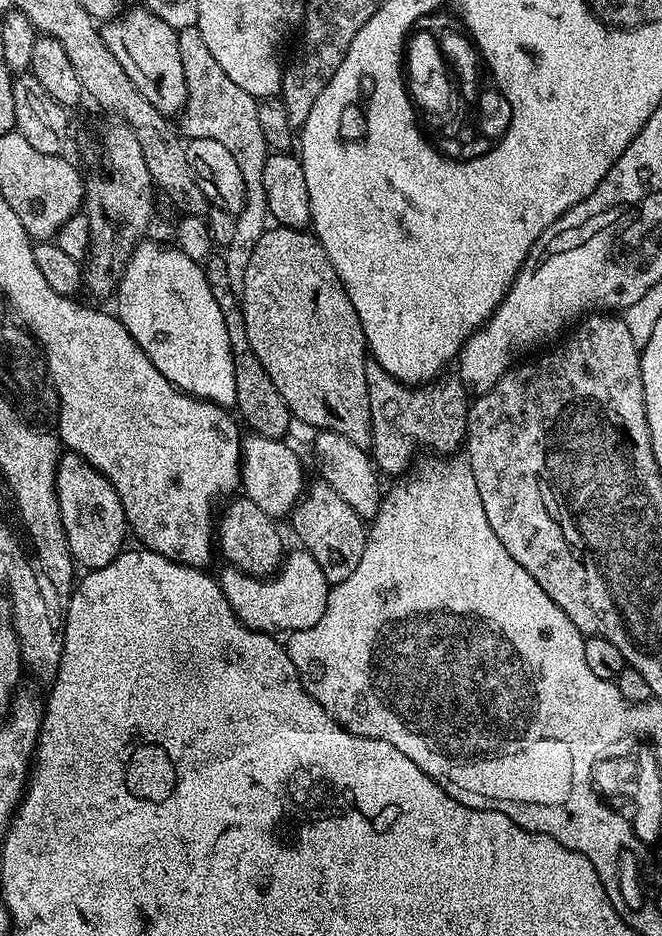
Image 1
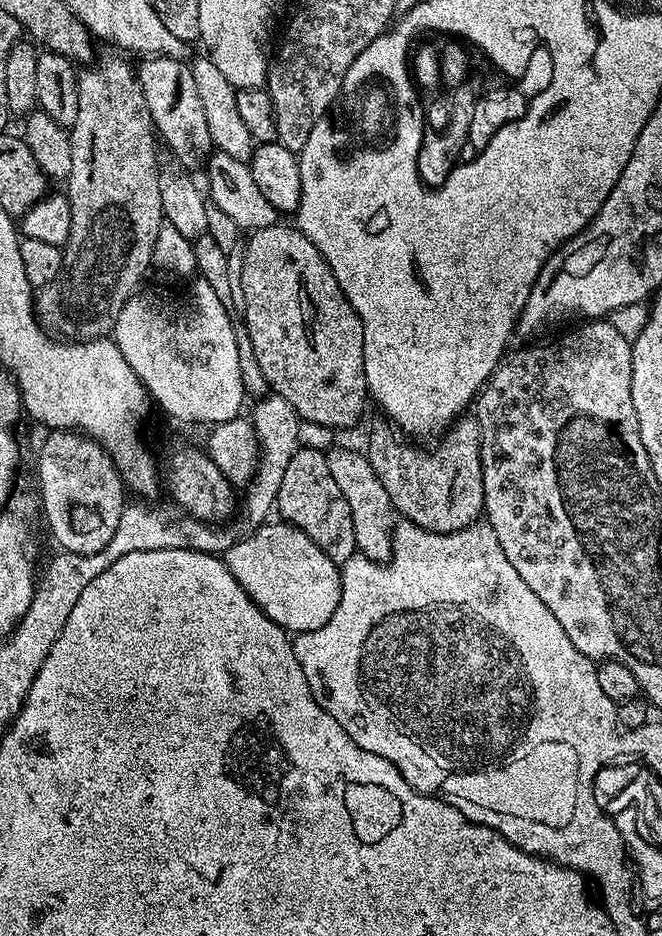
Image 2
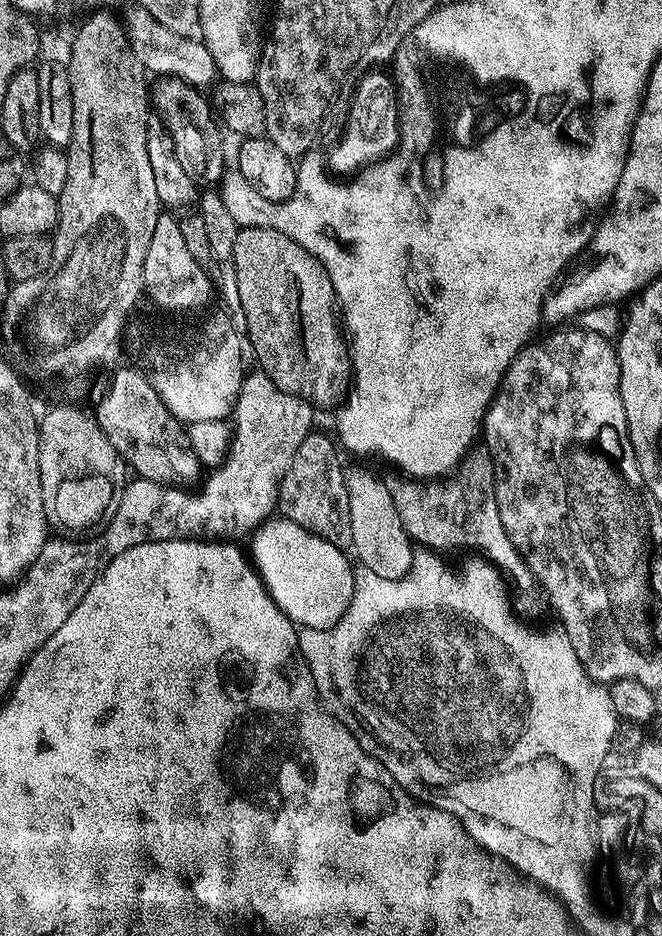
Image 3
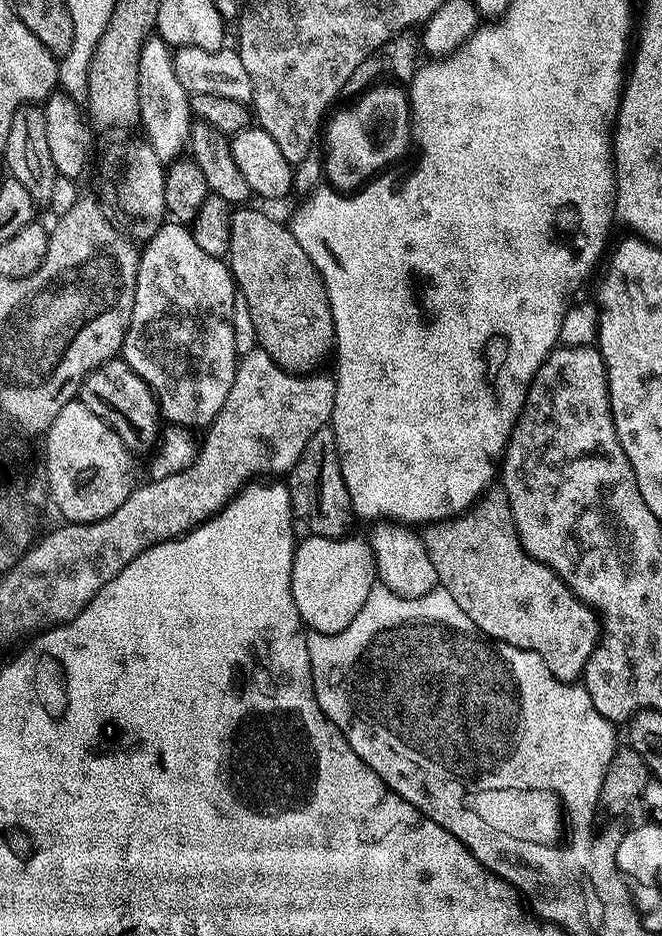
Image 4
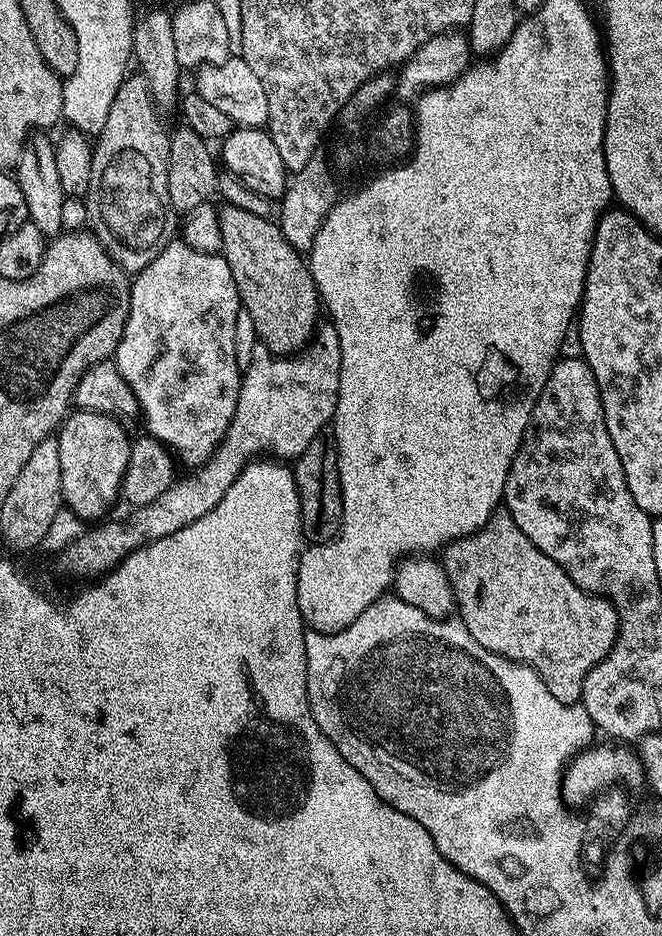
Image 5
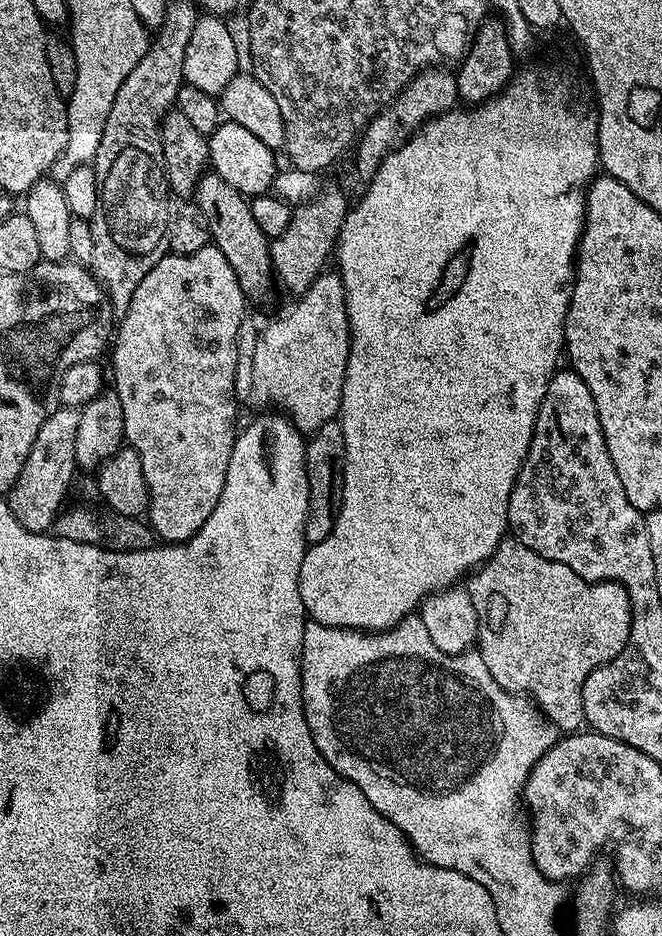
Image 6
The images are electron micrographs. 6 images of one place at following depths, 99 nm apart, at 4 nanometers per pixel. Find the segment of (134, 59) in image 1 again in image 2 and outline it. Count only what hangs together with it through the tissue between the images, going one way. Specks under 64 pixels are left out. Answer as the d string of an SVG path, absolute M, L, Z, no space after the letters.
M153 56L145 59L143 63L144 65L139 65L138 75L140 78L140 85L142 86L142 98L146 98L146 106L150 110L150 118L152 119L153 129L155 129L155 131L158 133L159 139L163 141L163 143L165 140L165 142L172 147L173 154L176 155L186 167L196 168L199 166L199 164L201 167L201 165L207 161L210 153L213 151L214 145L212 139L210 138L210 126L206 126L206 114L202 110L202 98L198 98L198 86L194 86L194 74L192 73L191 67L189 67L184 60L175 60L169 56Z

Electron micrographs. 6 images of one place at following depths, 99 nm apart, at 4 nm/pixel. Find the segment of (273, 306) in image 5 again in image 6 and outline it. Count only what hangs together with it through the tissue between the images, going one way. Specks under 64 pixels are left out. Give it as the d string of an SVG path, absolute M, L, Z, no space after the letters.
M211 170L205 171L204 177L198 182L195 200L200 207L199 215L206 225L211 243L218 250L222 250L222 254L226 254L226 262L230 262L245 297L249 301L262 299L271 290L272 284L274 285L270 239L263 232L262 226L254 220L249 201L238 190L234 190L230 182Z

